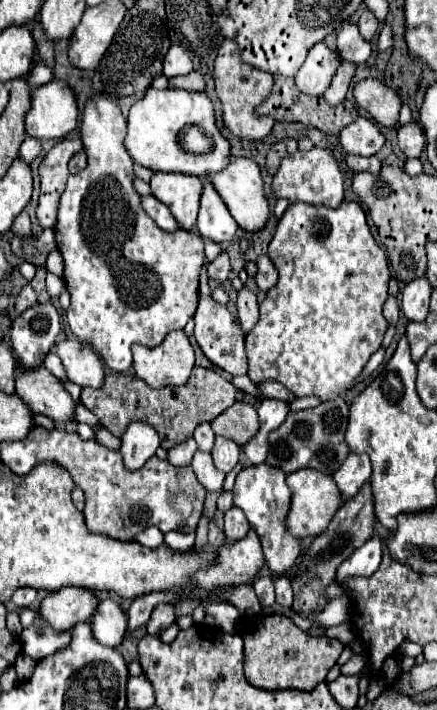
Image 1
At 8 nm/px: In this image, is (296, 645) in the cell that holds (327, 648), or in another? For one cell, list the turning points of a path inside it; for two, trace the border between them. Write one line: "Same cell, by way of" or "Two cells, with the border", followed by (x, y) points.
Same cell, by way of (311, 650)

